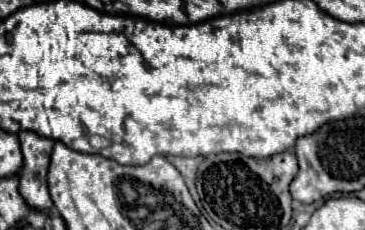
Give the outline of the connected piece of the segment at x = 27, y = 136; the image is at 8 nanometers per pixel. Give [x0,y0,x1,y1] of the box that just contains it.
[17,130,53,212]

